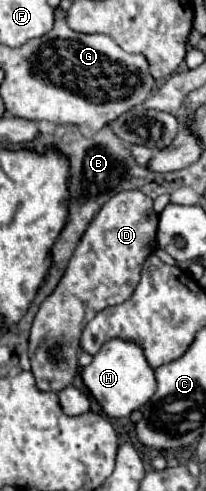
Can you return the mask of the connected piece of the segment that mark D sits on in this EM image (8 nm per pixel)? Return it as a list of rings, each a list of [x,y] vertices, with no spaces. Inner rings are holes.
[[[124,190],[112,196],[100,212],[92,218],[92,224],[88,224],[80,244],[76,246],[76,252],[72,254],[72,260],[68,262],[68,268],[64,276],[60,278],[60,284],[54,288],[54,292],[40,304],[40,310],[34,316],[32,332],[30,332],[30,370],[36,378],[36,384],[40,390],[52,390],[60,392],[62,388],[70,386],[74,374],[78,372],[78,352],[80,352],[80,334],[84,326],[96,316],[96,312],[122,304],[128,300],[140,282],[140,272],[146,256],[150,256],[156,250],[156,228],[158,228],[158,214],[152,208],[152,198],[146,196],[140,190]]]

